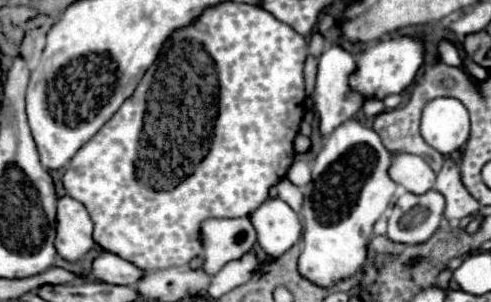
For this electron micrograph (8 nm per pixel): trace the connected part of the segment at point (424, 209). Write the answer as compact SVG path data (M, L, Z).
M435 189L423 195L403 193L395 201L393 213L397 213L397 217L389 215L387 237L395 243L421 245L439 229L443 221L443 209L443 195Z

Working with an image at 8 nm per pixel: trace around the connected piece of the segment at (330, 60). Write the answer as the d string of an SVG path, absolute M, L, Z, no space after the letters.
M331 45L327 51L319 55L319 71L317 71L317 85L315 85L315 109L319 115L319 129L323 135L329 135L335 127L339 127L343 121L351 119L361 107L365 97L349 85L349 77L357 71L355 57L345 51L341 45Z

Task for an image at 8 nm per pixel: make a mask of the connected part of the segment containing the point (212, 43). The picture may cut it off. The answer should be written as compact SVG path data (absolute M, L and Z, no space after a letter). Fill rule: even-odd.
M221 1L217 5L209 5L187 27L173 31L173 35L163 43L157 61L149 67L135 93L121 105L121 109L111 117L111 121L107 121L107 125L103 125L103 129L75 153L75 157L69 161L67 173L63 175L63 185L67 189L67 195L81 201L95 223L95 231L93 231L95 243L101 249L115 253L147 271L183 267L203 251L201 223L205 219L235 219L235 217L251 215L267 199L269 189L285 177L287 169L295 159L293 139L299 133L299 125L305 115L303 109L305 57L307 57L307 41L303 35L295 33L289 25L277 21L263 7L249 5L249 3Z

